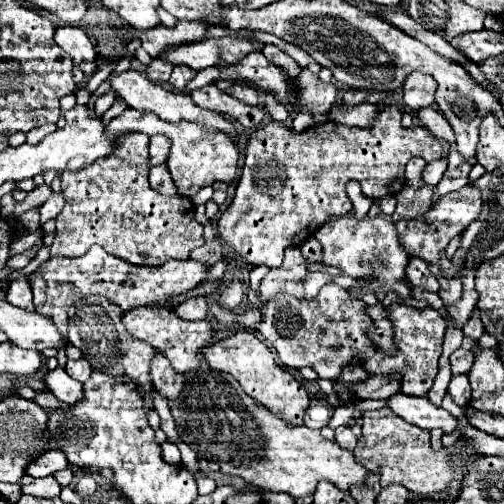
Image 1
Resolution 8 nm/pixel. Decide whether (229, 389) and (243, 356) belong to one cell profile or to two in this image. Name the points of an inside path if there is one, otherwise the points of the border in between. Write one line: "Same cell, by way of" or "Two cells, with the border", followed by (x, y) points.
Two cells, with the border (205, 365), (213, 370), (230, 374), (254, 401), (266, 405), (267, 408), (272, 409), (280, 417), (284, 417), (288, 423), (301, 425)

